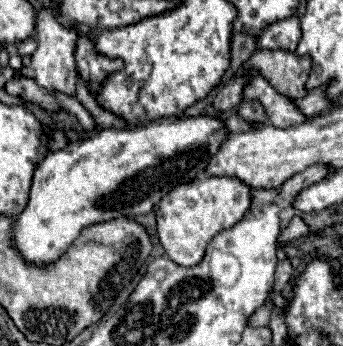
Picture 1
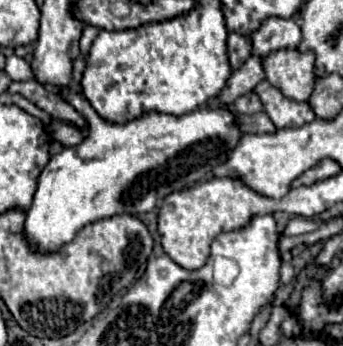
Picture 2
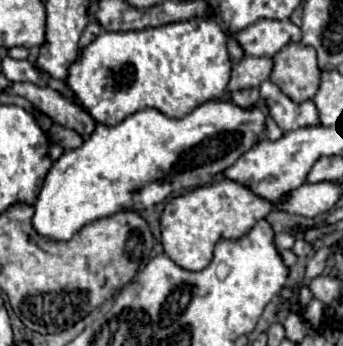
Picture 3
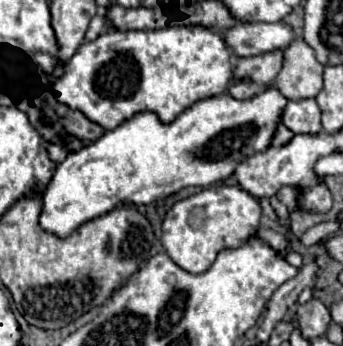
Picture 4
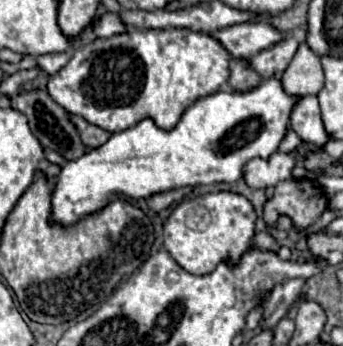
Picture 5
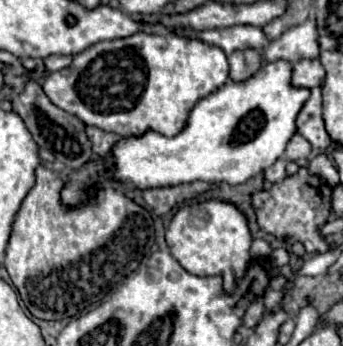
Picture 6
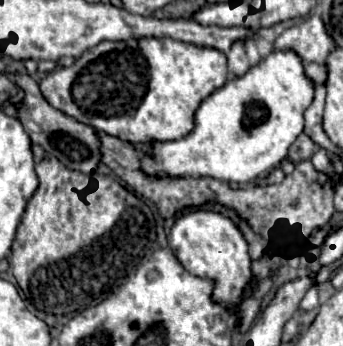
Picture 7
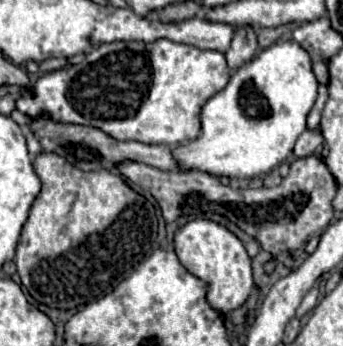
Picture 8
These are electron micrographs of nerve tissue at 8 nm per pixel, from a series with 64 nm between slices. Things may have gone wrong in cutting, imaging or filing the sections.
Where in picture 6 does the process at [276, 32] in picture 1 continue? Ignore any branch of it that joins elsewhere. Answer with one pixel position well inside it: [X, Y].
[26, 13]

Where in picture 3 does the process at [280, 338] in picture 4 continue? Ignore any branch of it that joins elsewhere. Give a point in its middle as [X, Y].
[277, 333]

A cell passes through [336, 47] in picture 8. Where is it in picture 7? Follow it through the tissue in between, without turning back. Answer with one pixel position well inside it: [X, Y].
[310, 39]

